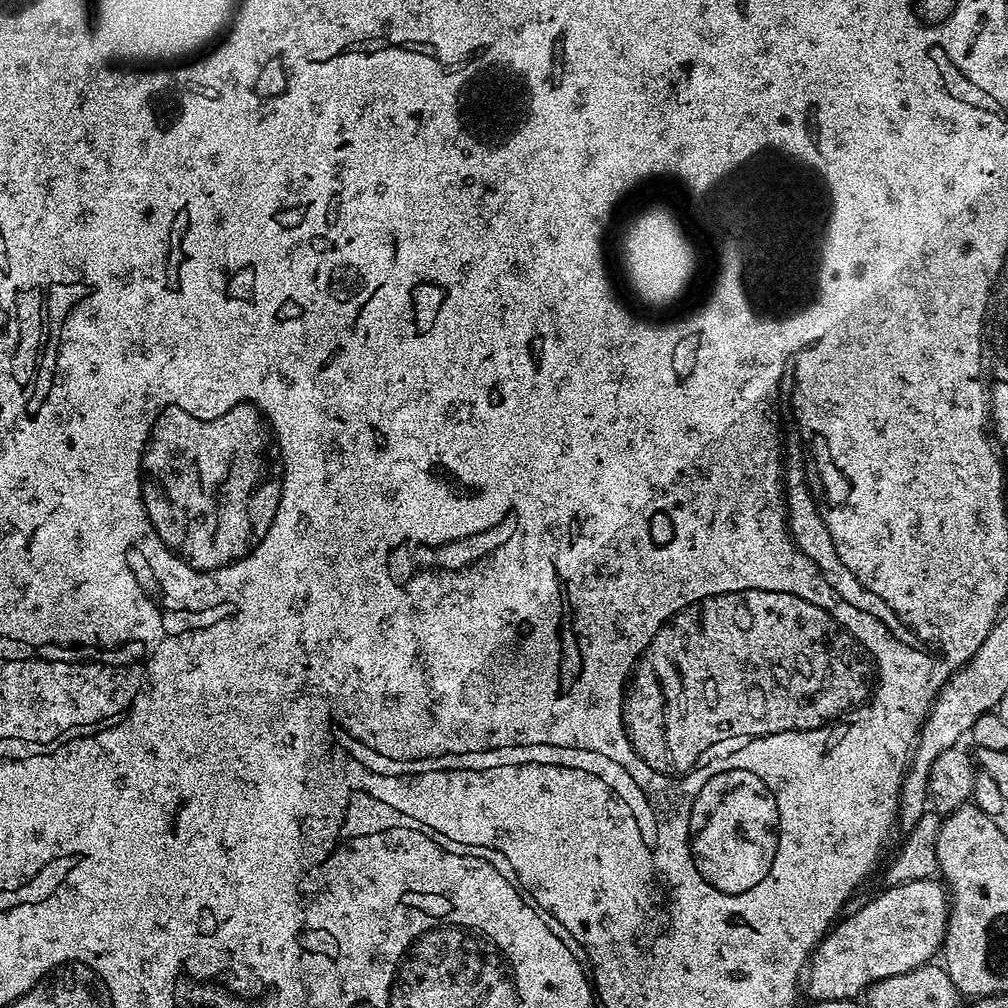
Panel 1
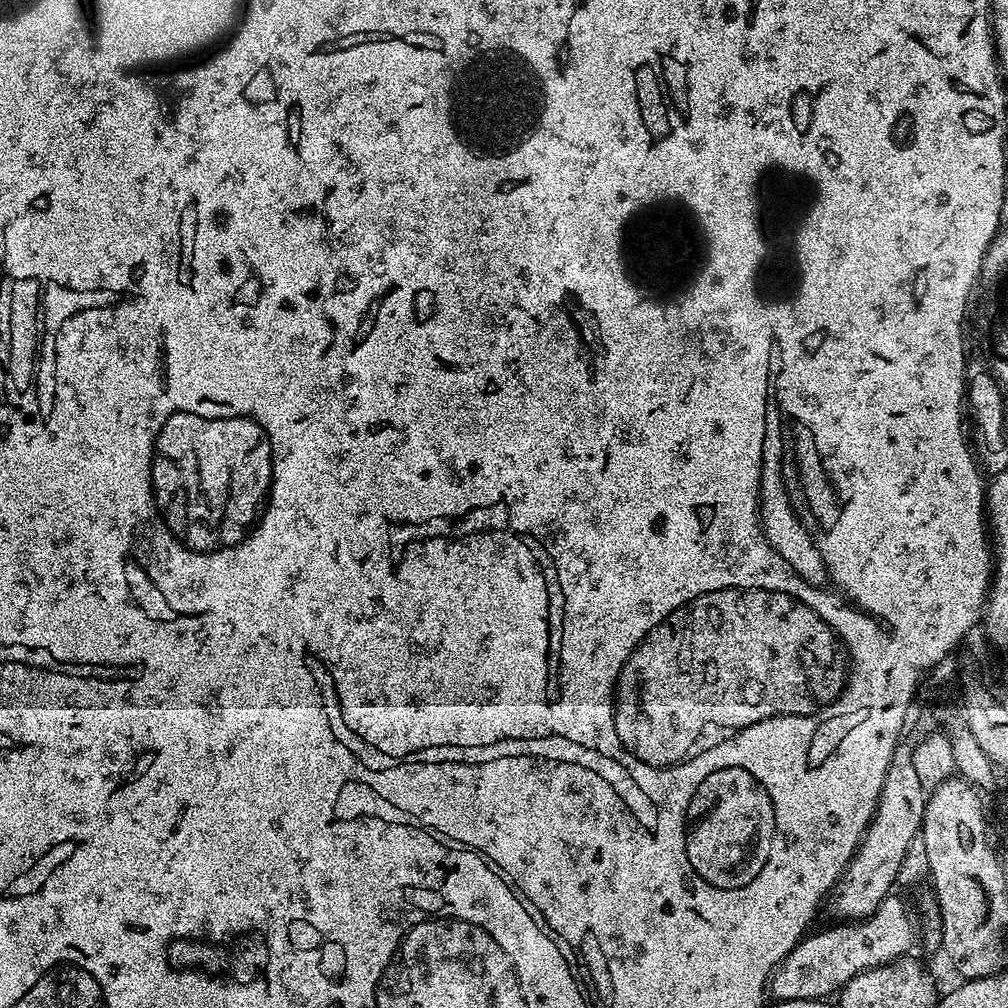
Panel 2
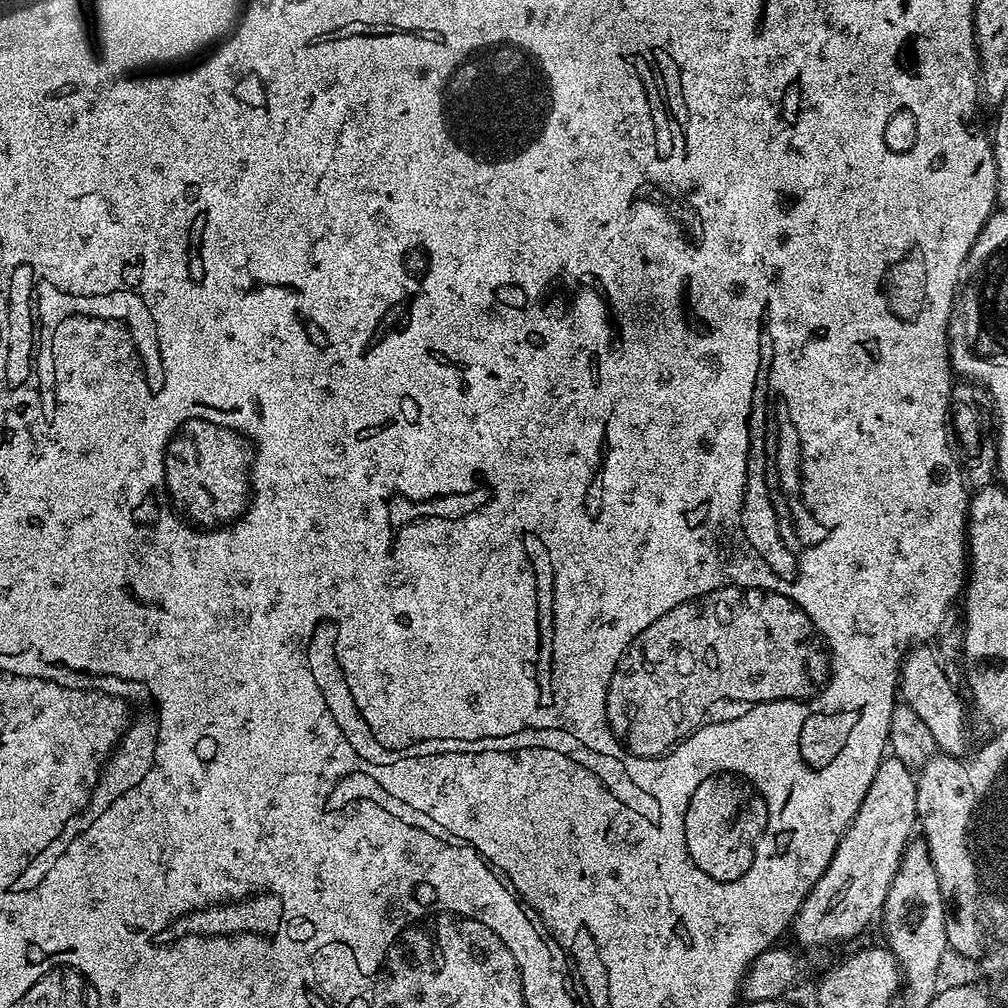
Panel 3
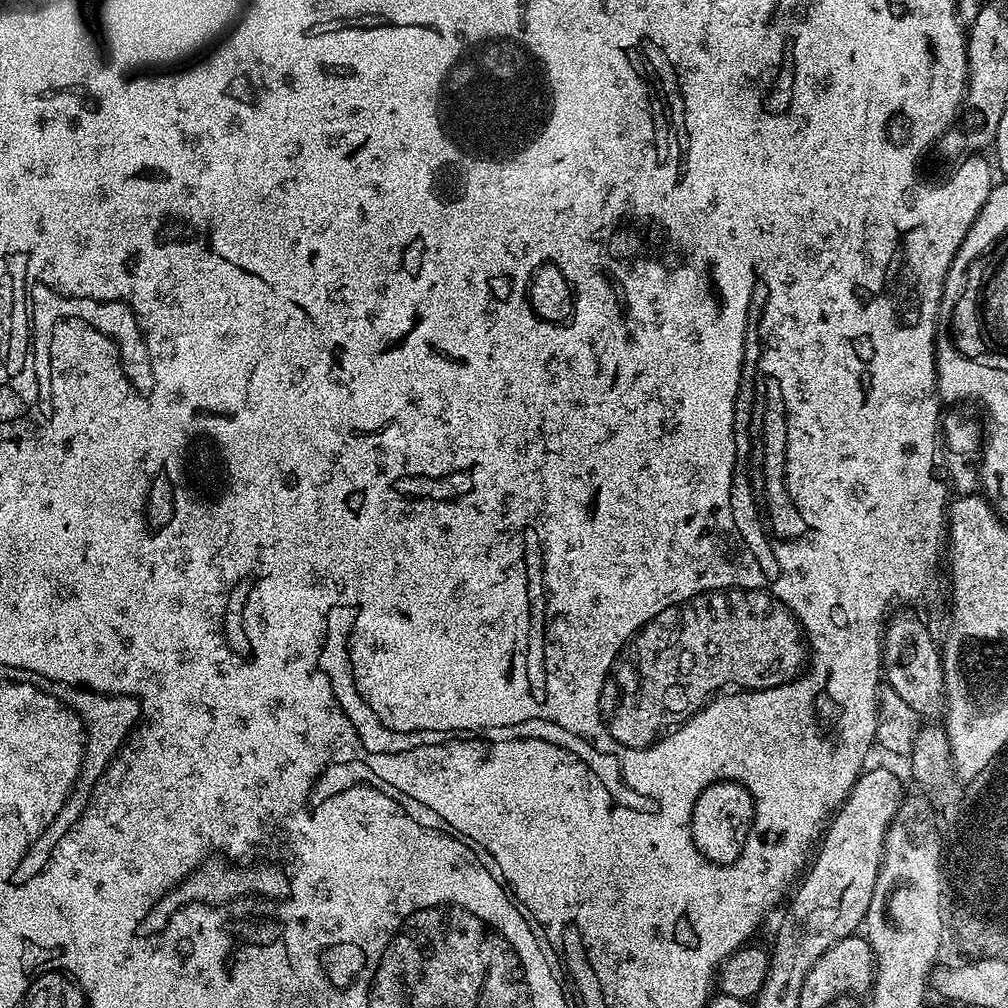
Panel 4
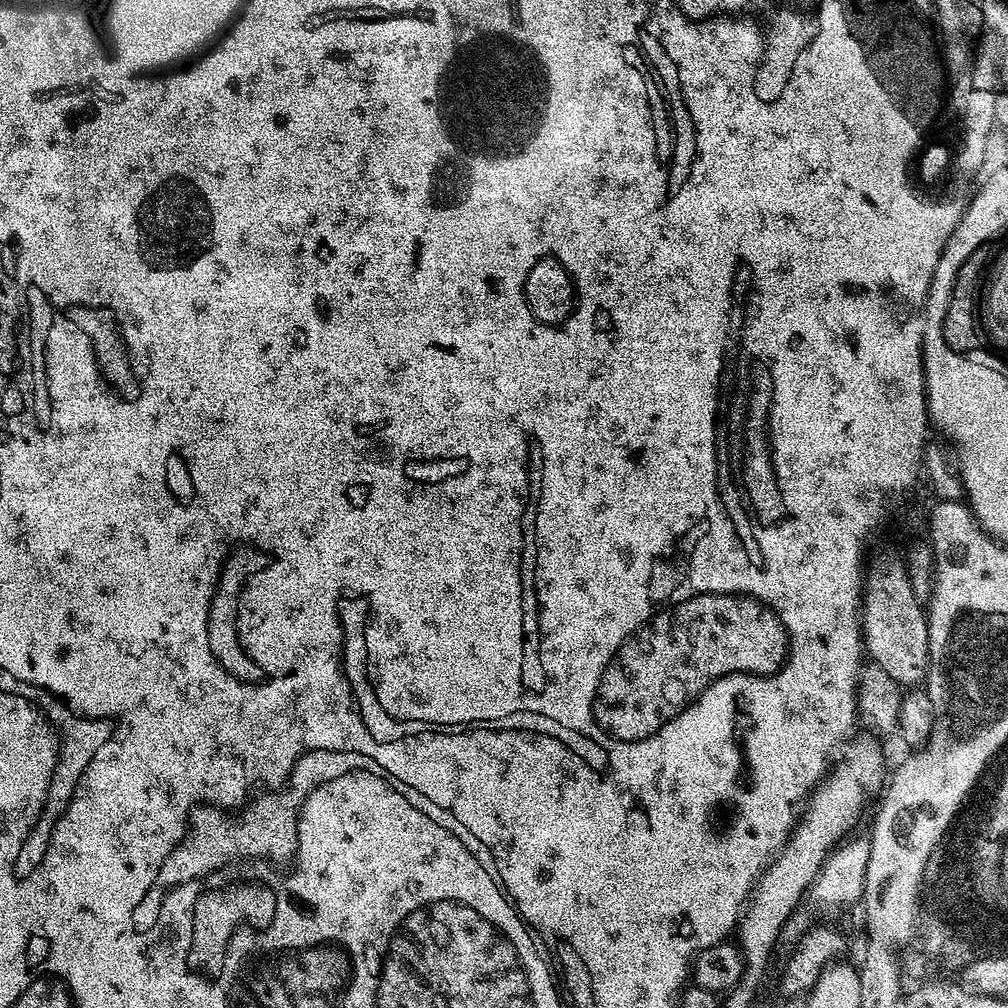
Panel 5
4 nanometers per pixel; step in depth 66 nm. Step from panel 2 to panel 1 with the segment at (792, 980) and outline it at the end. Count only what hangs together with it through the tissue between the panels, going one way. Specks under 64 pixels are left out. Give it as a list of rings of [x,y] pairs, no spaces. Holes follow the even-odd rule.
[[[931,878],[885,887],[883,891],[873,900],[866,901],[857,912],[849,911],[843,918],[837,919],[827,934],[820,939],[802,976],[802,992],[803,995],[808,995],[809,1001],[855,1001],[859,992],[860,995],[867,993],[873,984],[927,964],[935,957],[932,956],[935,952],[937,955],[941,951],[950,911],[950,897],[945,885],[939,879]]]

